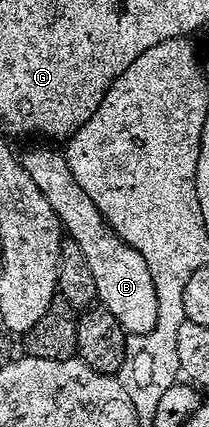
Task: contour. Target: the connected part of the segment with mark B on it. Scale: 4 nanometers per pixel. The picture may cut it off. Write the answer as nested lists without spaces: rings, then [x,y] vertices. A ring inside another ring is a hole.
[[[40,144],[37,148],[21,151],[19,157],[20,165],[26,170],[26,174],[30,174],[30,178],[34,178],[34,186],[38,186],[38,190],[42,190],[42,196],[46,198],[46,202],[50,202],[51,208],[58,215],[63,231],[69,239],[75,242],[77,253],[86,259],[90,274],[94,277],[99,305],[115,316],[127,335],[144,336],[149,333],[157,321],[158,304],[146,260],[109,227],[102,218],[101,212],[94,206],[94,202],[90,202],[90,194],[86,194],[82,190],[82,186],[78,186],[78,182],[74,182],[74,174],[70,174],[67,155],[61,149],[59,152],[56,148],[47,148],[46,145]]]

